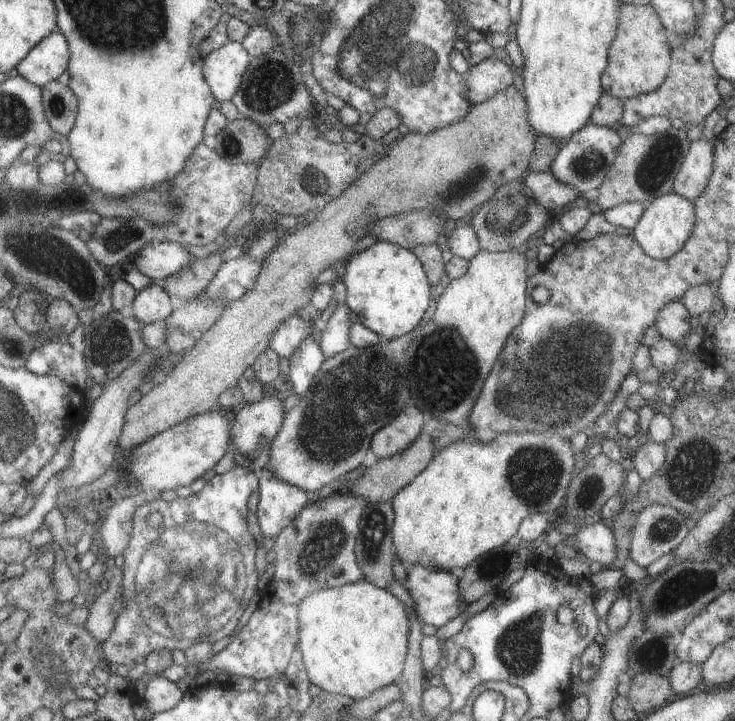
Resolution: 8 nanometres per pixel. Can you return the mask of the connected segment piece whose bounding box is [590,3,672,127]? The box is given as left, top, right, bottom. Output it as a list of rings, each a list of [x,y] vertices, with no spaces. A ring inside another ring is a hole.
[[[622,3],[619,8],[617,31],[609,48],[608,68],[602,73],[603,95],[590,115],[590,122],[612,127],[621,122],[623,101],[658,89],[670,69],[671,46],[669,34],[658,14],[650,5]]]

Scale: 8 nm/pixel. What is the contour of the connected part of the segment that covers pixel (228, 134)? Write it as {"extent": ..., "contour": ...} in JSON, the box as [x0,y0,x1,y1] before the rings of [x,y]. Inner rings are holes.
{"extent":[215,118,273,164],"contour":[[[240,118],[230,121],[229,126],[217,136],[215,150],[230,163],[251,164],[265,159],[273,142],[268,128],[258,121]]]}

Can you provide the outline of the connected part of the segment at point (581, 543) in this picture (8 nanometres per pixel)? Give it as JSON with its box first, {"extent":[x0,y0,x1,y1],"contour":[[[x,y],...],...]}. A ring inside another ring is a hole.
{"extent":[570,520,616,568],"contour":[[[601,520],[585,522],[582,527],[582,530],[570,537],[579,557],[600,562],[603,568],[610,567],[616,558],[613,531]]]}

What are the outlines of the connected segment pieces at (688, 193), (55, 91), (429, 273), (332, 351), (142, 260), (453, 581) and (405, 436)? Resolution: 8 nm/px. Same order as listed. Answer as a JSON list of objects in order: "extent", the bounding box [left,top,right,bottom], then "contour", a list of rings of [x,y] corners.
[{"extent":[673,138,715,203],"contour":[[[700,138],[691,142],[682,167],[676,174],[673,192],[694,203],[694,200],[706,189],[713,172],[715,146],[714,138]]]},{"extent":[43,80,79,135],"contour":[[[55,80],[53,83],[47,84],[43,91],[45,109],[49,117],[50,124],[53,130],[58,134],[69,135],[77,123],[79,113],[79,98],[70,85],[64,85],[60,80]]]},{"extent":[412,243,446,287],"contour":[[[443,243],[419,245],[412,250],[423,265],[428,283],[432,287],[441,287],[445,283],[446,250]]]},{"extent":[320,304,351,359],"contour":[[[338,304],[330,320],[322,324],[320,344],[326,359],[351,348],[351,343],[349,342],[351,324],[350,310],[345,304]]]},{"extent":[132,242,197,282],"contour":[[[157,242],[143,248],[139,256],[135,256],[132,265],[147,277],[163,282],[173,276],[176,271],[188,267],[194,259],[197,258],[181,243]]]},{"extent":[406,565,468,627],"contour":[[[416,565],[407,572],[408,582],[406,582],[406,586],[416,601],[416,615],[423,620],[424,624],[433,624],[440,627],[453,618],[460,616],[468,606],[460,592],[459,579],[451,571],[446,572],[445,570]]]},{"extent":[372,406,426,458],"contour":[[[406,406],[373,437],[372,452],[380,458],[397,455],[409,448],[421,435],[426,419],[415,406]]]}]

